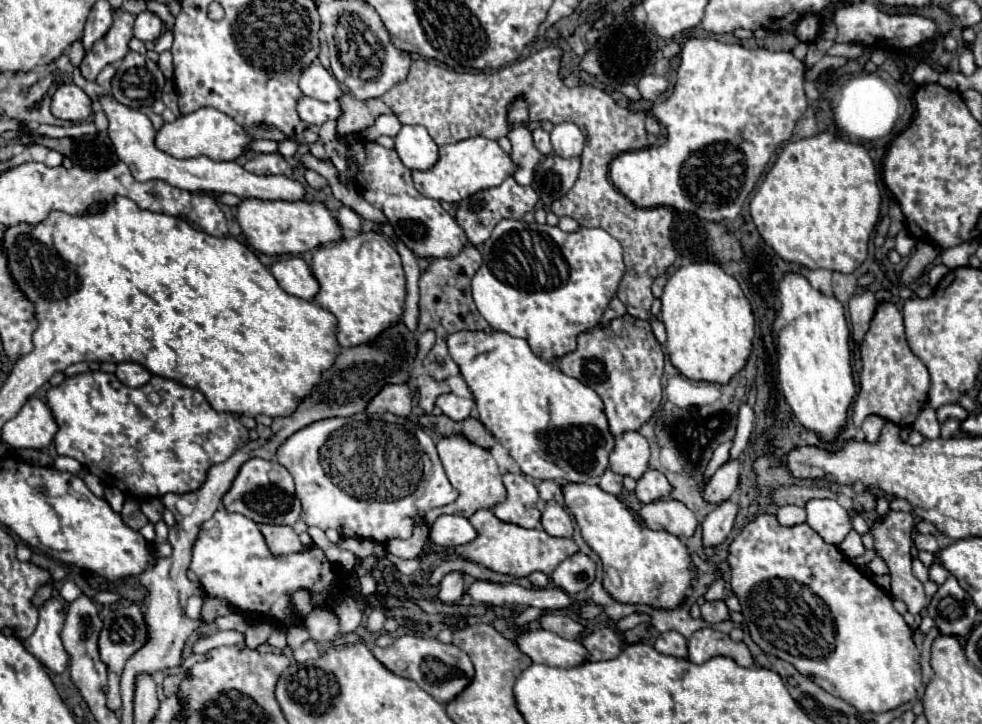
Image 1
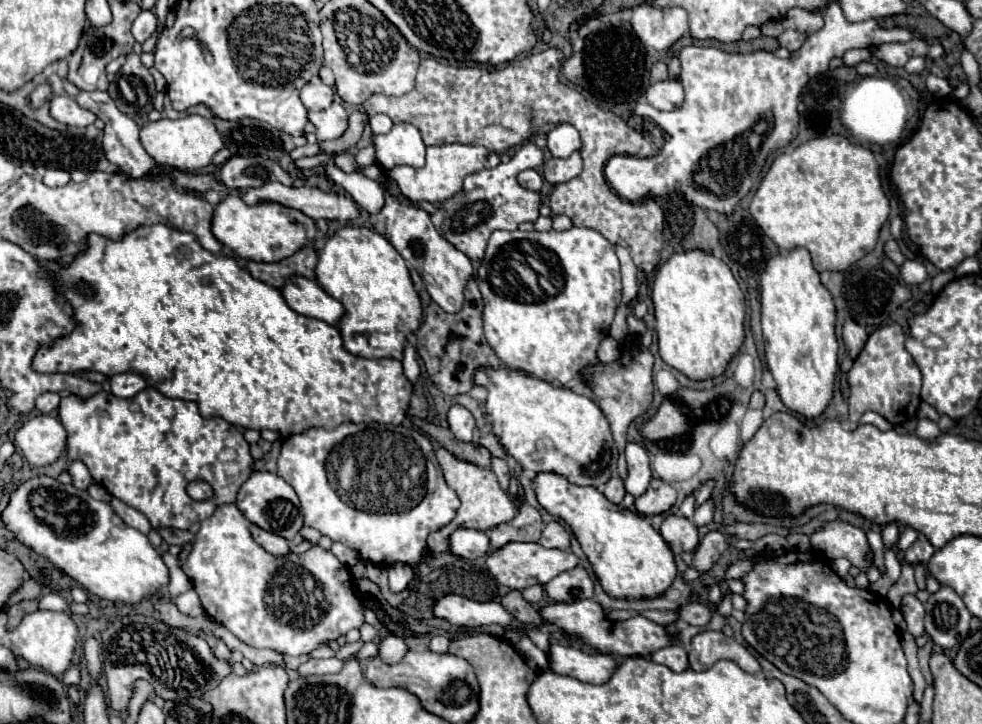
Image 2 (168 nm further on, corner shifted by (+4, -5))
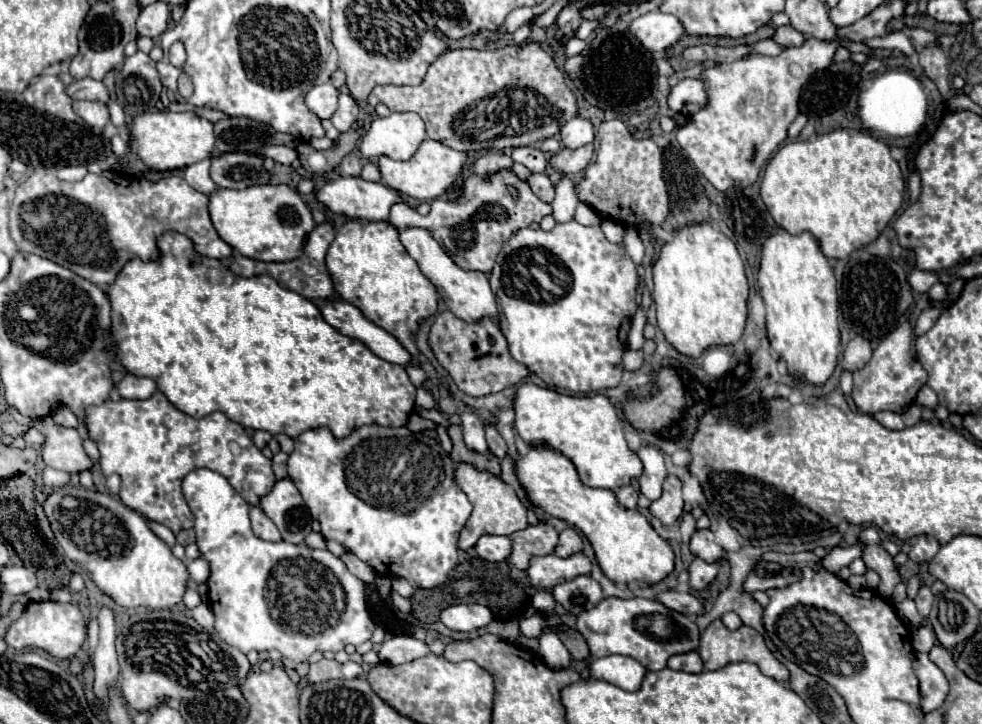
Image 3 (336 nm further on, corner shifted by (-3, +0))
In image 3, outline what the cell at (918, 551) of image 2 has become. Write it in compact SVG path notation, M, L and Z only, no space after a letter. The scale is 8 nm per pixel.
M919 536L915 540L911 552L909 552L909 558L913 562L919 562L919 564L921 562L929 562L937 554L939 548L941 548L941 544L935 538L931 538L931 536Z

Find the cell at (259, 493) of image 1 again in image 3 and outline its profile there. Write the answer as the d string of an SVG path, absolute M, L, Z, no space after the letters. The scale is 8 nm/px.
M279 480L275 488L261 498L263 512L279 528L281 538L291 544L301 544L311 532L311 514L299 490L291 480Z

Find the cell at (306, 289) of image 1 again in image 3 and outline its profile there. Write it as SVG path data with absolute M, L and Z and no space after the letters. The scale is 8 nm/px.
M335 298L323 302L321 312L333 328L341 330L341 334L349 338L361 340L379 358L399 366L407 366L413 360L413 356L405 350L405 346L401 346L401 342L397 342L397 338L393 338L393 334L369 322L353 304Z

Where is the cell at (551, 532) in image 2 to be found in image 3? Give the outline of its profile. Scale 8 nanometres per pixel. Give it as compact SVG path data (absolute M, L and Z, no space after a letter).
M567 528L559 534L559 542L557 542L557 548L555 548L555 554L559 558L569 558L569 556L573 556L581 550L583 550L583 542L581 542L581 536L575 530Z

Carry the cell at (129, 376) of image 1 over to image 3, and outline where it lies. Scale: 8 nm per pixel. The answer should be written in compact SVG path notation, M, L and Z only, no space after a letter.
M127 374L117 384L117 390L125 400L145 400L157 392L157 384L151 378L139 378L139 376Z

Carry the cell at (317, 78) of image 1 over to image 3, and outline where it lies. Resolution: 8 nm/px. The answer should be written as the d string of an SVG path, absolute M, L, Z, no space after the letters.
M325 82L311 88L305 96L305 102L313 114L325 120L325 118L331 118L333 112L337 110L337 96L339 96L339 90L331 82Z

